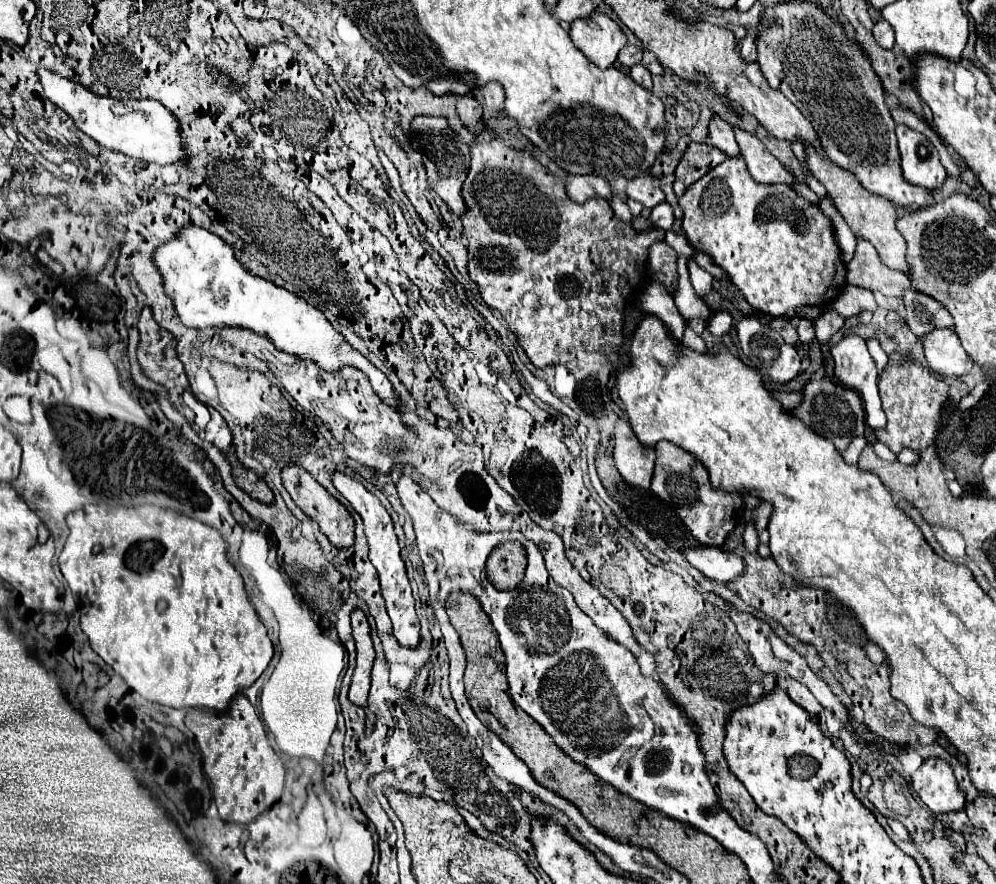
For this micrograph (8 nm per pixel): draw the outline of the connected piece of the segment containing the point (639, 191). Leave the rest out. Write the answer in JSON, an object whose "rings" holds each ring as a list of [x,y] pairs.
{"rings":[[[650,174],[632,178],[626,186],[626,196],[640,202],[646,208],[654,208],[656,204],[660,204],[664,200],[660,180],[656,176],[650,176]]]}

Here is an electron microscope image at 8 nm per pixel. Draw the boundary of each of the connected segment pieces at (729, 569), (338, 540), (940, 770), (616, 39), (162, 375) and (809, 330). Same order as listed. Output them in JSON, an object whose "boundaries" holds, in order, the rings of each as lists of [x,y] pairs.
{"boundaries":[[[[720,548],[686,550],[686,558],[704,576],[722,584],[730,584],[740,574],[744,574],[744,558]]],[[[288,466],[282,470],[282,484],[288,490],[288,494],[292,496],[292,500],[296,502],[296,506],[310,516],[314,522],[318,522],[320,530],[328,536],[328,540],[336,546],[336,548],[350,548],[354,544],[354,518],[352,514],[346,510],[346,506],[342,502],[338,502],[332,494],[328,494],[304,468],[300,466]]],[[[928,758],[912,774],[912,788],[918,792],[922,802],[936,814],[962,810],[966,800],[948,762],[940,758]]],[[[596,12],[586,20],[576,20],[570,26],[574,46],[598,68],[610,68],[626,44],[626,34],[618,22],[606,12]]],[[[142,308],[142,314],[140,314],[140,322],[138,322],[138,328],[140,328],[140,348],[138,348],[138,360],[140,360],[140,366],[144,368],[146,376],[152,378],[154,382],[160,382],[162,386],[168,388],[170,392],[170,400],[172,404],[184,412],[186,404],[182,402],[182,392],[184,388],[188,388],[188,378],[186,378],[186,372],[184,372],[184,366],[176,354],[176,346],[174,346],[174,338],[160,326],[156,326],[156,320],[152,318],[152,310],[148,308]]],[[[802,318],[798,324],[798,336],[802,344],[810,344],[816,340],[816,328],[814,328],[814,320],[810,318]]]]}

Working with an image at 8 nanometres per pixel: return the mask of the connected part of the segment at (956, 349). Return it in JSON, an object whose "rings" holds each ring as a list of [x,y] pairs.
{"rings":[[[946,328],[934,330],[924,338],[924,356],[930,370],[940,378],[960,378],[974,366],[958,336]]]}

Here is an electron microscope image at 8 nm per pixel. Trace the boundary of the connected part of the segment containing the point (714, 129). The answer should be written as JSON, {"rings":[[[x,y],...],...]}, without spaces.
{"rings":[[[714,114],[712,120],[710,120],[708,130],[710,130],[710,134],[708,134],[708,142],[710,142],[712,146],[716,146],[718,150],[726,152],[728,156],[738,156],[738,154],[740,154],[738,144],[736,144],[736,140],[734,140],[732,126],[730,126],[726,120],[722,120],[720,116]]]}

